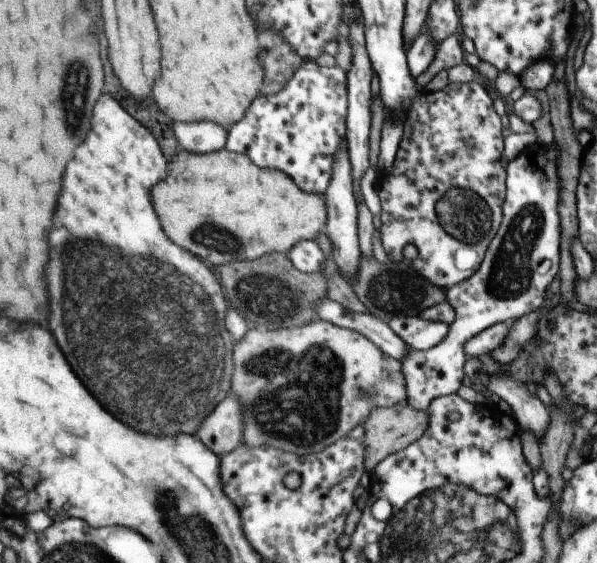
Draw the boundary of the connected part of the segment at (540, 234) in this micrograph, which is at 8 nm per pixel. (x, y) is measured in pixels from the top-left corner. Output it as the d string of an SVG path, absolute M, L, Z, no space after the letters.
M551 143L546 146L531 144L522 149L510 162L508 162L508 165L506 166L506 200L501 204L502 218L494 238L489 242L488 252L485 253L484 260L481 262L480 268L473 274L472 277L468 277L465 281L459 282L458 285L454 285L446 289L443 299L453 308L455 314L454 320L449 324L447 335L436 346L433 346L428 350L419 351L408 348L405 358L401 358L401 370L405 379L406 390L406 398L404 403L408 404L408 406L412 407L414 410L428 411L429 404L434 400L434 398L456 394L457 390L461 388L462 378L464 378L462 366L464 366L464 362L466 361L464 345L466 345L469 338L476 337L478 333L481 333L484 329L488 329L489 326L504 322L514 323L517 318L524 317L525 314L531 313L542 306L542 300L544 300L544 298L542 298L542 296L544 296L544 290L546 290L546 286L554 280L554 276L556 276L559 271L561 218L559 217L558 212L558 201L561 201L561 183L559 182L559 176L557 173L557 156L559 155L559 150L555 150L556 146L556 143Z

